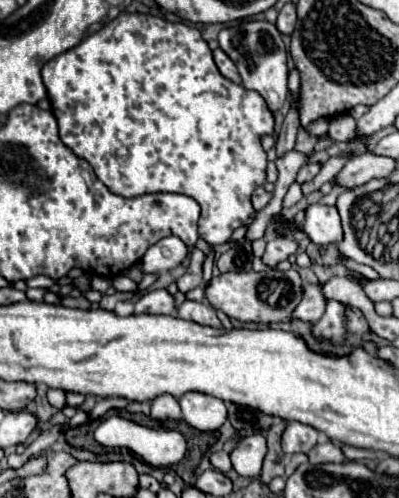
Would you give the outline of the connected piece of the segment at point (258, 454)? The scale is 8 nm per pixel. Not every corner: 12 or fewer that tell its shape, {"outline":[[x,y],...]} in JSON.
{"outline":[[246,436],[230,452],[240,476],[254,478],[262,470],[266,438]]}

